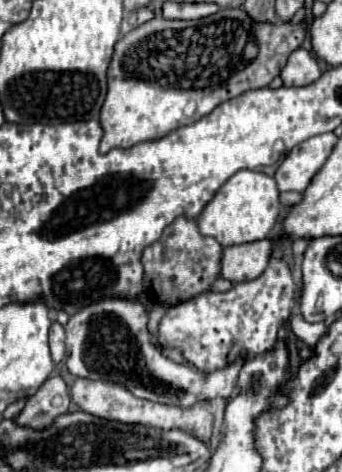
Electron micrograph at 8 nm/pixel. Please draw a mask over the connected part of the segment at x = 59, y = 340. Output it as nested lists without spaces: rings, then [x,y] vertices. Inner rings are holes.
[[[53,321],[49,327],[49,347],[55,363],[65,359],[65,329],[57,321]]]

